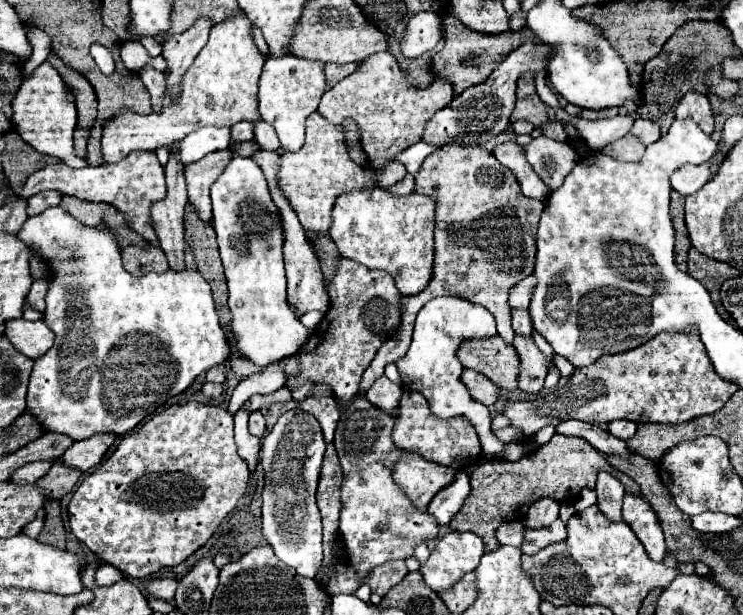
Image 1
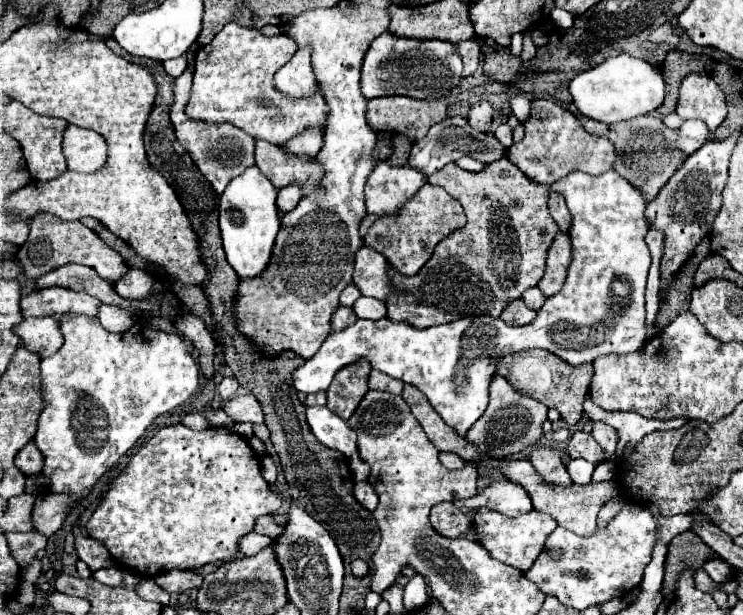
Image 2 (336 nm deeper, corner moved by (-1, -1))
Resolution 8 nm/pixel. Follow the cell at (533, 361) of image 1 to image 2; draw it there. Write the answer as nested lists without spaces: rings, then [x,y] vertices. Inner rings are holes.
[[[520,298],[510,302],[504,312],[500,314],[500,318],[506,322],[506,324],[512,324],[512,326],[524,326],[524,324],[530,324],[534,318],[536,318],[536,312],[530,310]]]

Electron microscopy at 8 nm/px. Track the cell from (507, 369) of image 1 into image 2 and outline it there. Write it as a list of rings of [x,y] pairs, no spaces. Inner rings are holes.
[[[526,350],[518,354],[504,356],[498,362],[498,374],[502,374],[516,390],[522,394],[536,398],[548,408],[554,408],[560,412],[560,418],[568,424],[574,426],[582,418],[582,404],[584,398],[588,396],[590,380],[594,376],[594,366],[592,364],[582,364],[582,366],[570,366],[568,362],[562,362],[562,358],[546,352],[546,350]]]

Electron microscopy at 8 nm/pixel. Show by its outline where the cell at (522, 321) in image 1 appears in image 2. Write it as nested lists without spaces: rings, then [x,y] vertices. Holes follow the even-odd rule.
[[[530,288],[530,290],[526,290],[524,292],[524,296],[522,296],[522,300],[526,302],[526,306],[530,306],[532,310],[540,310],[542,308],[542,304],[546,302],[546,296],[542,294],[542,290],[540,288]]]

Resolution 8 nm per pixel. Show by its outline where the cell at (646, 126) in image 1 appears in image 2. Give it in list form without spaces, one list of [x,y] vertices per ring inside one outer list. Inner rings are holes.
[[[686,120],[684,126],[678,128],[678,132],[680,132],[680,150],[684,150],[686,154],[696,152],[706,142],[718,140],[702,120]]]

